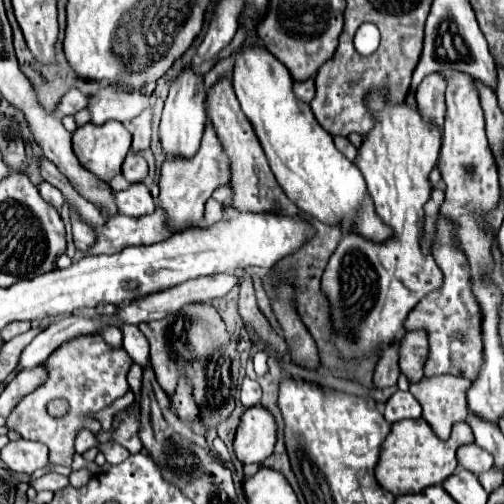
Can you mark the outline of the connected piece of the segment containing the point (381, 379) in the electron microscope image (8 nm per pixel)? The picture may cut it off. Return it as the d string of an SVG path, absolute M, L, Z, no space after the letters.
M396 341L382 351L382 357L374 371L374 387L384 389L396 385L398 375L400 375L400 367L398 367L398 341Z

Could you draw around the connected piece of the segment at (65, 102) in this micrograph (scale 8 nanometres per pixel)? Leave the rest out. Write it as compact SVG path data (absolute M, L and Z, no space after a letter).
M70 89L62 97L62 101L60 101L60 105L58 105L56 111L62 113L62 115L76 115L80 109L86 109L86 105L88 105L88 95L84 95L78 89Z

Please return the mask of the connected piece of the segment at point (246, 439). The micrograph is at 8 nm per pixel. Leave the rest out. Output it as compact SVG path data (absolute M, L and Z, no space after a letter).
M262 405L248 407L234 437L234 453L242 463L262 463L272 455L276 435L278 425L274 415Z

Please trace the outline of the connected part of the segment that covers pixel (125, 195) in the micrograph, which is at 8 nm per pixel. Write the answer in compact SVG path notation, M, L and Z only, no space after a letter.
M134 183L126 191L116 193L116 205L120 213L128 217L142 217L148 213L154 213L156 205L154 199L144 183Z

